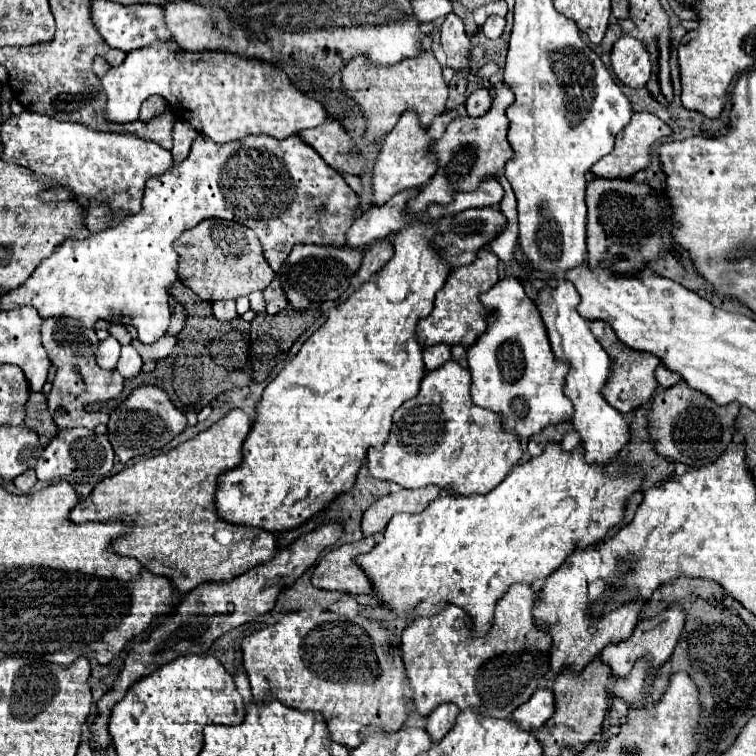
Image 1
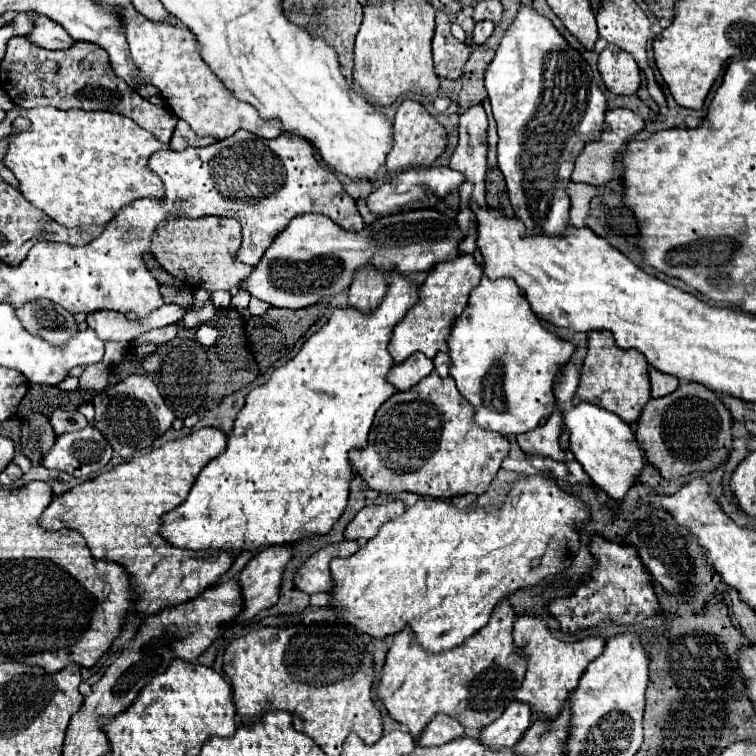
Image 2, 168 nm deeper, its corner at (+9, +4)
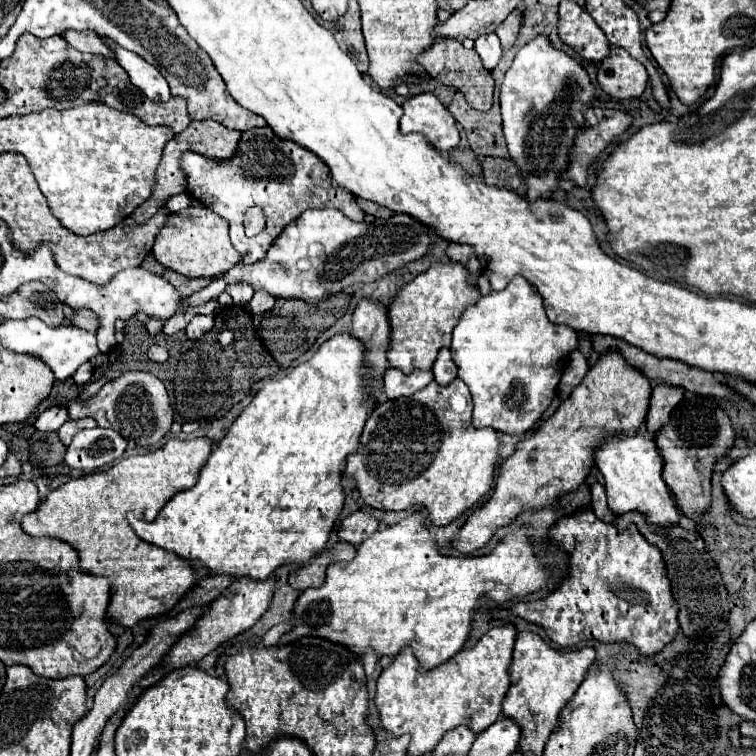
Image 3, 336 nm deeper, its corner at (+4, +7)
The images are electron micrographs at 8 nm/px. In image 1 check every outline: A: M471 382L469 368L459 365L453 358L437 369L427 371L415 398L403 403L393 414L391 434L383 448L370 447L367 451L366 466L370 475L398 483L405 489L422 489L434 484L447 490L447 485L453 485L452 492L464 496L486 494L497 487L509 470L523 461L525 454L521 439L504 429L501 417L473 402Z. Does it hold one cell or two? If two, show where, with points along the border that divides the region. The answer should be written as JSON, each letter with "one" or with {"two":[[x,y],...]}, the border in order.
{"A":"one"}

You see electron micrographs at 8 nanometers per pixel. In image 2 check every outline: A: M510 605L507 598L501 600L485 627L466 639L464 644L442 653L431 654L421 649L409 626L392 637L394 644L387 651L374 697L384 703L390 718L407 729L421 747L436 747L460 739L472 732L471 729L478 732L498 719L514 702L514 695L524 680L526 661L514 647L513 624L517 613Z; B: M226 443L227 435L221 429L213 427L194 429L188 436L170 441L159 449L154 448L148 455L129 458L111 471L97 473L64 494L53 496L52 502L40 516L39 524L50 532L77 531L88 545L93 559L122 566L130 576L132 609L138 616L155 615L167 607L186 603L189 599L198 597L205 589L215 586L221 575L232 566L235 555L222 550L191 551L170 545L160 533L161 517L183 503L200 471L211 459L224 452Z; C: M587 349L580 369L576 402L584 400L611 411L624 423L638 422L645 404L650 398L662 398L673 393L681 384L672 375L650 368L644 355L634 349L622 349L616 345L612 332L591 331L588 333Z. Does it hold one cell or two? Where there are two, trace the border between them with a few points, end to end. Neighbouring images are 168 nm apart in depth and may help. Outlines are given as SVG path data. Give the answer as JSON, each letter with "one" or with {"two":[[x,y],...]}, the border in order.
{"A":{"two":[[468,731],[455,718],[444,713],[438,713],[424,726],[417,742]]},"B":"one","C":{"two":[[650,368],[648,370],[648,377],[651,397]]}}

